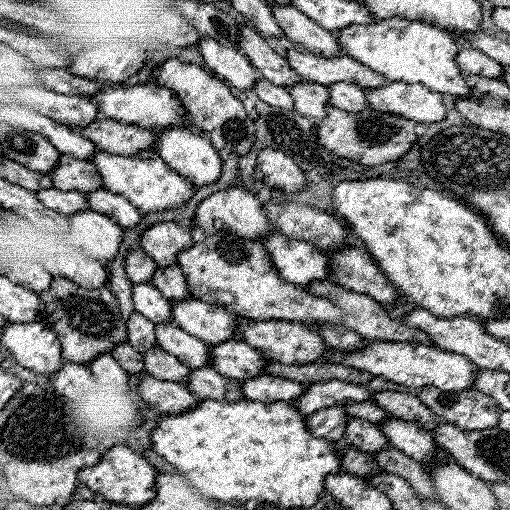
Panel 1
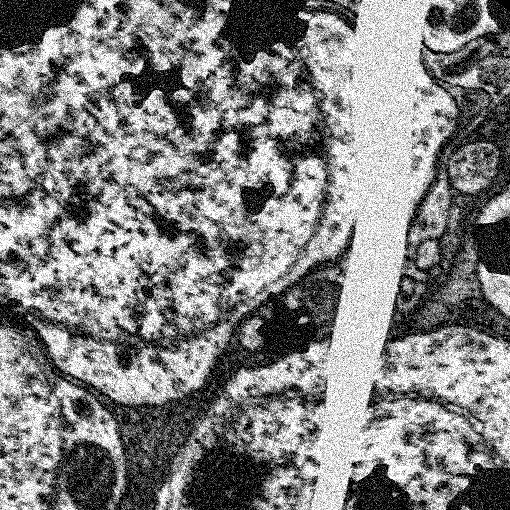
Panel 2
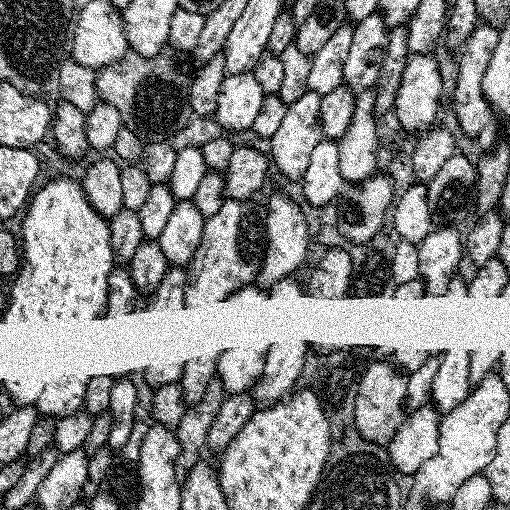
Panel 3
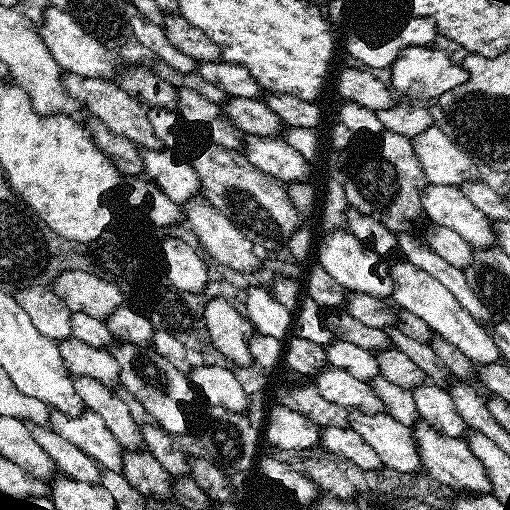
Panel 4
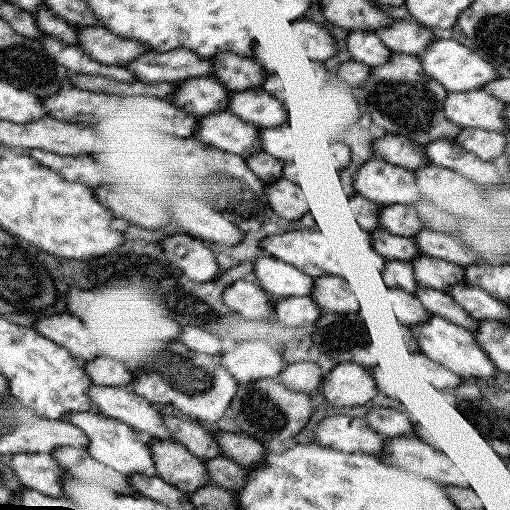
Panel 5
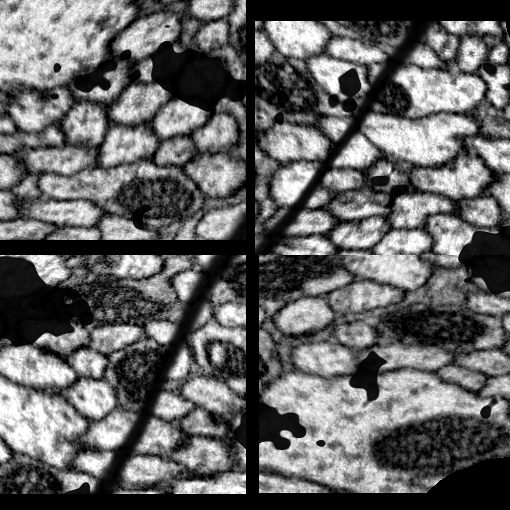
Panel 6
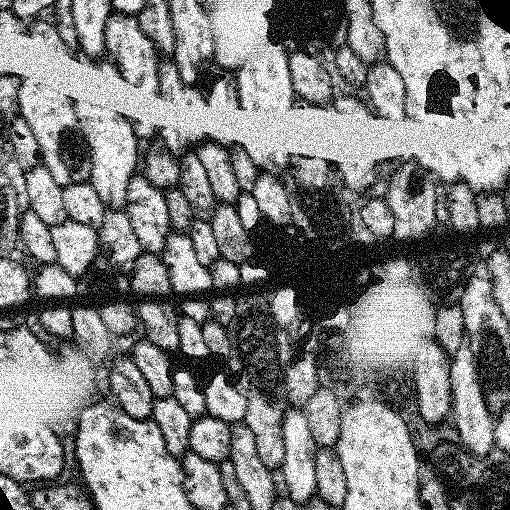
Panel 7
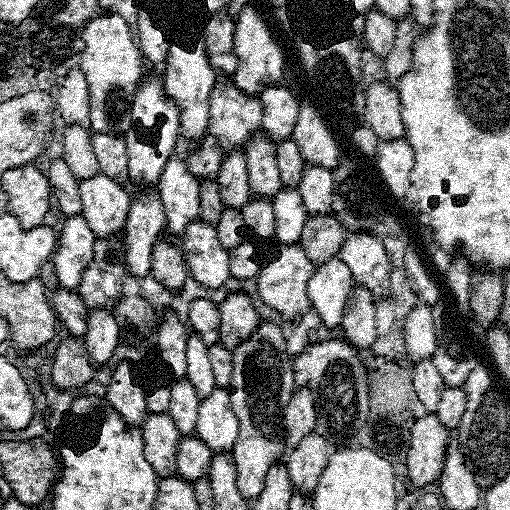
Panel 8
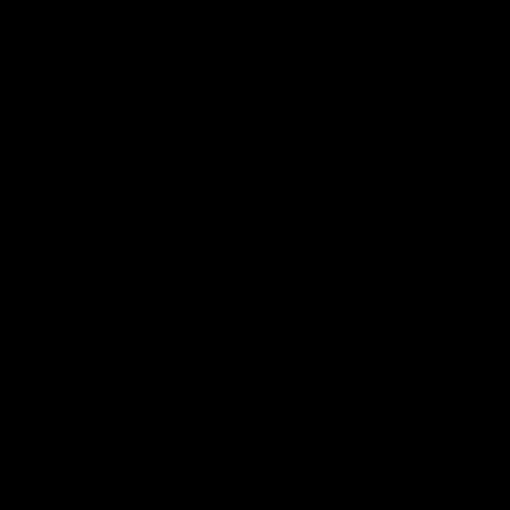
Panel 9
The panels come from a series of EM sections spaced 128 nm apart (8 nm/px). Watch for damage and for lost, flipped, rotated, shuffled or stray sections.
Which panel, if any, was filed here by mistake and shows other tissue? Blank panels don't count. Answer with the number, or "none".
2

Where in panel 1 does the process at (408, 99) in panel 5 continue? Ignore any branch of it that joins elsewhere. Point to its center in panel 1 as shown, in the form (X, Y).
(85, 322)

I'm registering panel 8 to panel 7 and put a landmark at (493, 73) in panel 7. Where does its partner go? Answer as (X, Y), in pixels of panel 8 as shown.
(508, 140)

